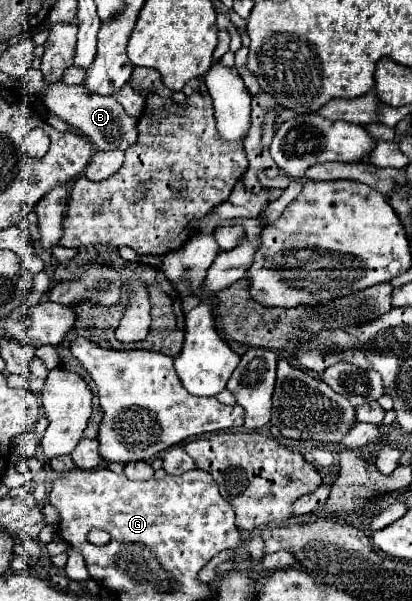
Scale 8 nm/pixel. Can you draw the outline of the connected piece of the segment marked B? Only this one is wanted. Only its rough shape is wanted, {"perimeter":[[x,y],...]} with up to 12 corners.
{"perimeter":[[29,68],[22,80],[49,112],[99,150],[127,150],[137,120],[113,96],[47,82]]}

